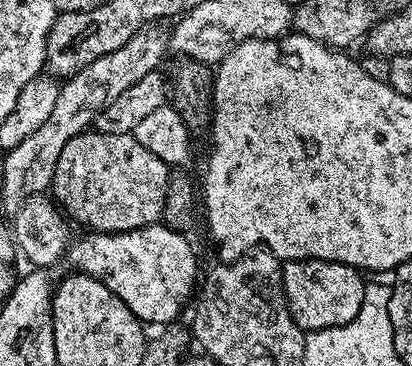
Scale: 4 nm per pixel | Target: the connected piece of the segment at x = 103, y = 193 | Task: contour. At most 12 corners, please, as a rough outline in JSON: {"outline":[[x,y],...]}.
{"outline":[[135,134],[66,141],[50,195],[89,232],[161,222],[169,170]]}

